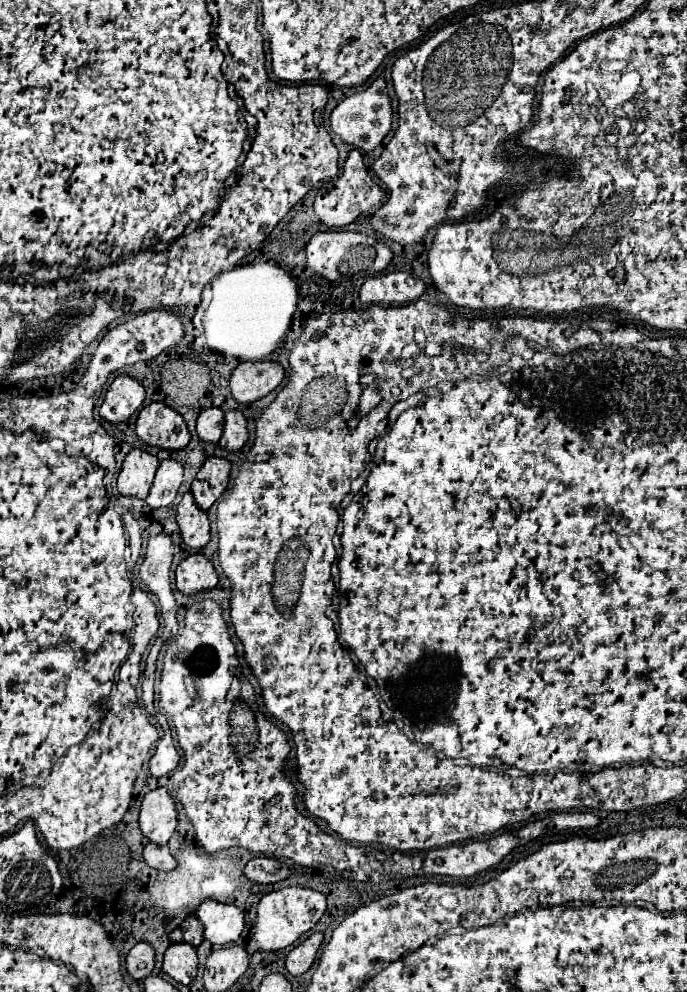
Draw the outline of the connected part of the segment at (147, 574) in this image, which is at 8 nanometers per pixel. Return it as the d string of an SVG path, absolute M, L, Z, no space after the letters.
M158 534L150 538L144 562L140 566L140 578L144 584L150 588L150 592L158 598L160 604L160 614L164 620L162 636L159 637L147 656L144 677L149 678L155 667L158 654L162 645L170 638L173 638L178 632L178 622L176 622L176 602L172 596L170 588L170 564L172 564L172 538Z

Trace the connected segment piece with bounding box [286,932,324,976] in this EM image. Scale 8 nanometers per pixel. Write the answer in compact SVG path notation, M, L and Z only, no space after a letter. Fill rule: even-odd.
M314 932L314 934L308 936L302 944L298 944L296 948L292 948L290 954L286 956L286 970L288 970L292 976L304 974L304 972L314 964L322 940L324 940L324 934L322 934L322 932Z

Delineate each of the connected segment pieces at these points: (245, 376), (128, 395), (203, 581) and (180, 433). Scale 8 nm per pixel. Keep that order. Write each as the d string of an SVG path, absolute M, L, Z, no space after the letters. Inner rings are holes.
M240 362L230 376L230 392L236 402L248 404L270 394L284 378L278 362Z
M118 376L106 394L104 404L100 406L100 416L106 422L118 424L128 420L144 402L144 386L130 376Z
M192 554L176 568L176 588L192 596L202 590L212 590L218 584L218 574L204 554Z
M160 402L142 408L136 420L136 434L146 444L164 450L182 450L190 442L184 418Z

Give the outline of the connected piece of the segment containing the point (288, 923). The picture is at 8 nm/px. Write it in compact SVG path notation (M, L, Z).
M282 888L266 894L258 902L258 920L256 920L256 940L262 950L282 950L294 944L304 932L308 932L326 912L326 896L312 888Z

